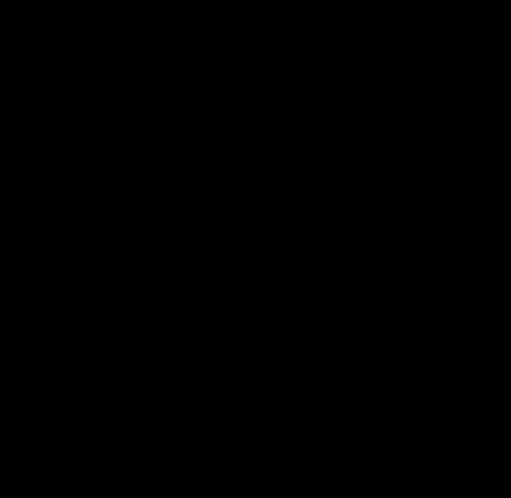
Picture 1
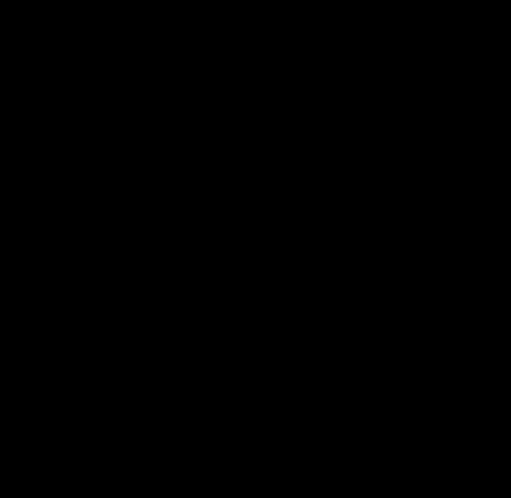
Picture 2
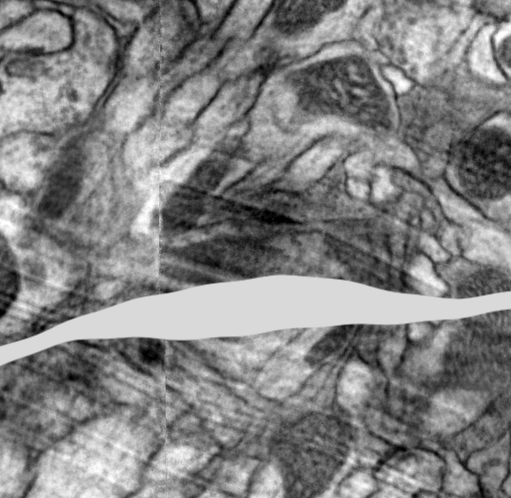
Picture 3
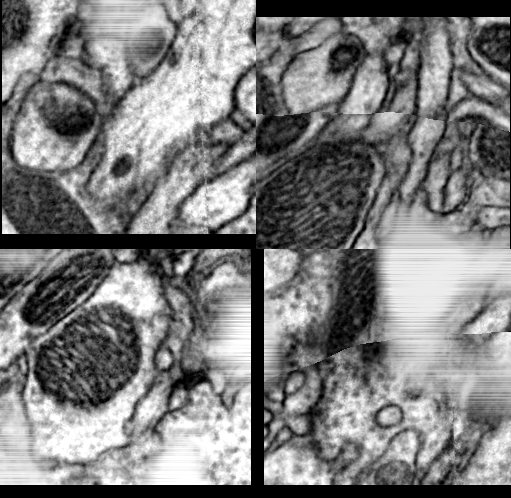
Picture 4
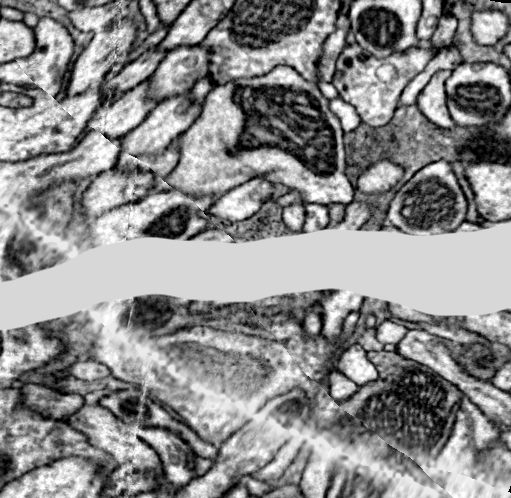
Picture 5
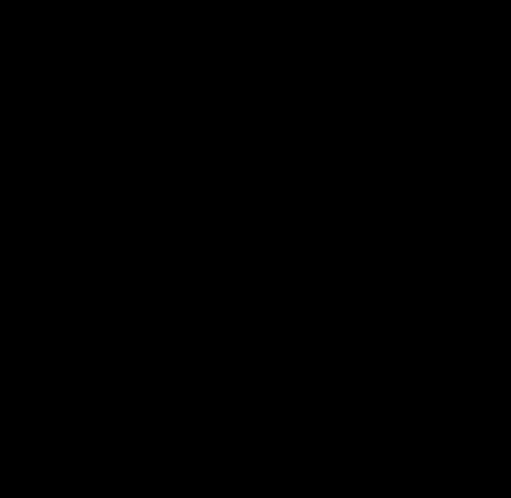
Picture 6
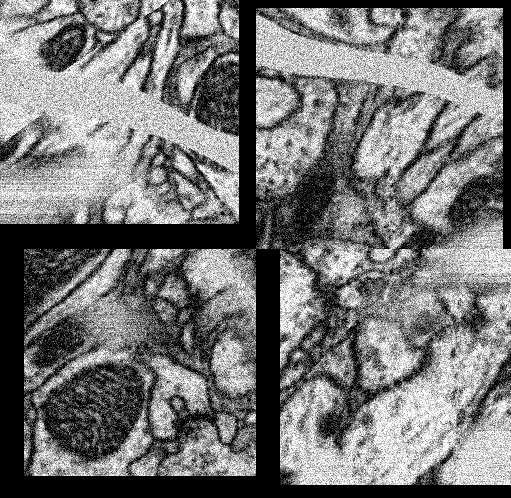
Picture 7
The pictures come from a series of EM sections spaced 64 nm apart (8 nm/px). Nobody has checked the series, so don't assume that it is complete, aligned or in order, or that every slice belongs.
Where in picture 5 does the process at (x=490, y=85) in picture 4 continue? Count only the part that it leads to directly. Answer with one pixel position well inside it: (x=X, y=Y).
(x=431, y=100)

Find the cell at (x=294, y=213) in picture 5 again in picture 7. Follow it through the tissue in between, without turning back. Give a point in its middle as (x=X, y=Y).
(x=118, y=202)

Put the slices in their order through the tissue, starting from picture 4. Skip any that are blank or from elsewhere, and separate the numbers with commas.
4, 7, 3, 5

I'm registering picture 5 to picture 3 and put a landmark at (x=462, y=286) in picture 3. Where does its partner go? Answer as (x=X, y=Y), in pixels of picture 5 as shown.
(x=390, y=373)

